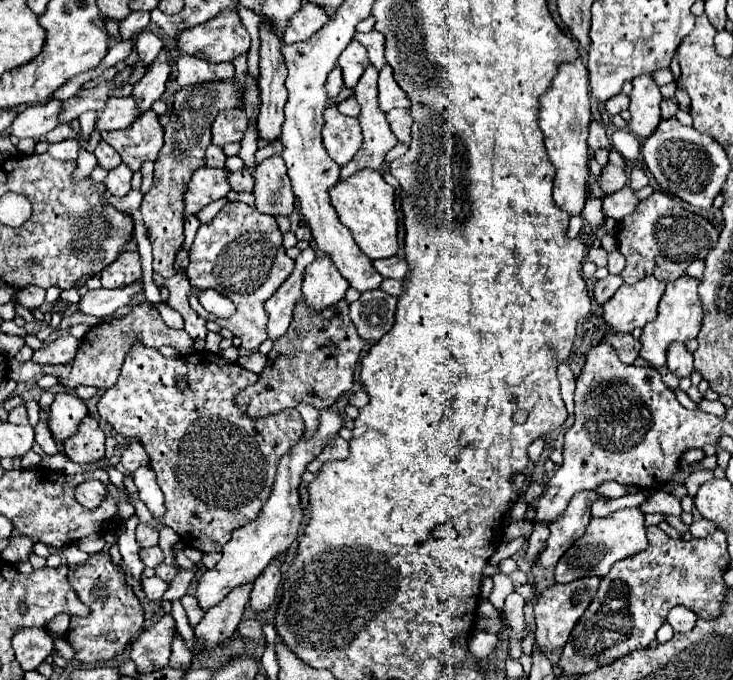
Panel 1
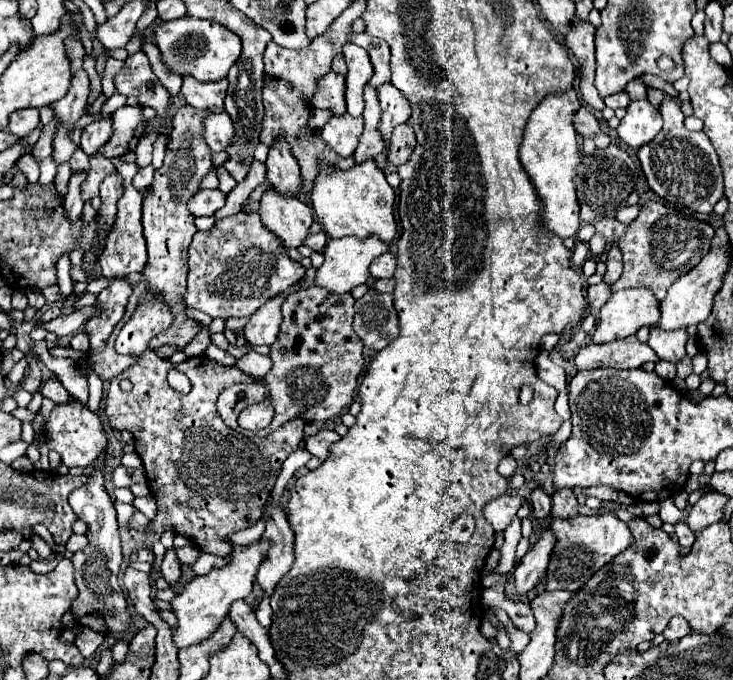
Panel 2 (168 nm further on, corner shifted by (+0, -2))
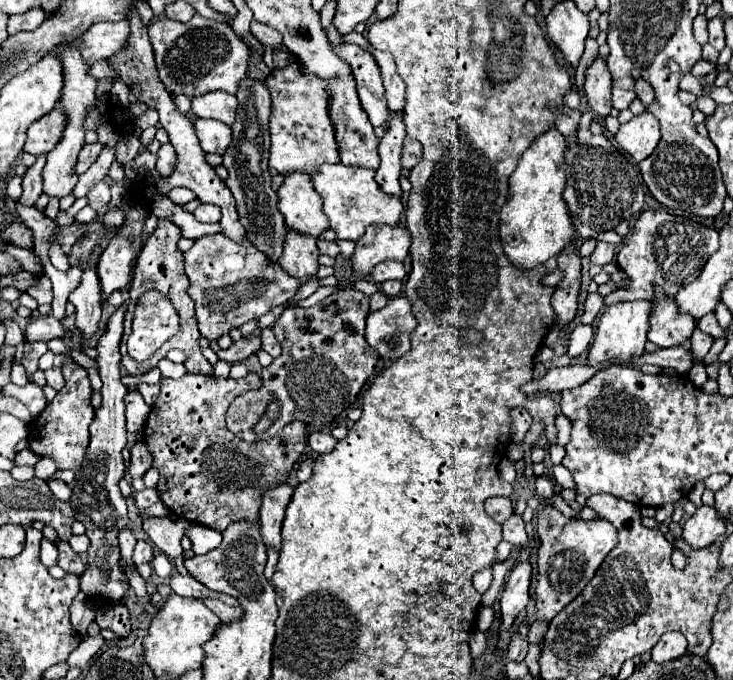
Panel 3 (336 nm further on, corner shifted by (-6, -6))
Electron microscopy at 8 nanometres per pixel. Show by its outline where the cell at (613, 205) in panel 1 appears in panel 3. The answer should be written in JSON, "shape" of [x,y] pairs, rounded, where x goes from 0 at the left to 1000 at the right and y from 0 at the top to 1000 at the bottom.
{"shape":[[[816,357],[816,360],[813,360],[813,369],[805,375],[805,387],[824,393],[827,387],[832,387],[832,384],[838,381],[838,369],[840,369],[840,363],[838,363],[838,360]]]}

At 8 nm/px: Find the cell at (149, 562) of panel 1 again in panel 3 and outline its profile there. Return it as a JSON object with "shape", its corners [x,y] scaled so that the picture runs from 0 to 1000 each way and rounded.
{"shape":[[[188,796],[186,804],[183,804],[183,813],[180,813],[180,828],[183,831],[194,831],[194,828],[205,828],[210,819],[210,807],[205,799],[199,796]]]}

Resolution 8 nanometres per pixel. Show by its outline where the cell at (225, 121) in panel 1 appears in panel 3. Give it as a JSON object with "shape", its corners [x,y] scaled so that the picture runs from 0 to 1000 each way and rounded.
{"shape":[[[267,175],[265,187],[267,187],[267,199],[270,199],[270,207],[278,225],[306,228],[306,222],[311,219],[317,207],[317,193],[311,184],[297,181],[297,178]]]}

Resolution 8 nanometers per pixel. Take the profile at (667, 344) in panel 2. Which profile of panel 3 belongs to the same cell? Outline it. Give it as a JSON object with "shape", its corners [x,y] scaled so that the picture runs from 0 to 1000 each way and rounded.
{"shape":[[[903,428],[892,431],[889,460],[887,460],[887,487],[884,499],[898,510],[922,510],[930,501],[941,499],[947,487],[947,466],[930,463],[925,457],[922,440],[914,434],[903,434]]]}

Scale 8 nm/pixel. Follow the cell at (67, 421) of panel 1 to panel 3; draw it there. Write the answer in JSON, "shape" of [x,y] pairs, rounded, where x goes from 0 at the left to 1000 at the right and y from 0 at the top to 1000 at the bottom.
{"shape":[[[68,540],[63,549],[63,557],[65,557],[65,566],[71,566],[76,575],[87,569],[87,554],[85,554],[85,546],[82,540]]]}

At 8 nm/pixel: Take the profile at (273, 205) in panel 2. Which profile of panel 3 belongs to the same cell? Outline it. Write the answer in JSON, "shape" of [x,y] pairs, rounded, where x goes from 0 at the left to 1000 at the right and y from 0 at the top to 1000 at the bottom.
{"shape":[[[393,340],[390,363],[382,378],[382,393],[404,407],[409,416],[417,416],[434,404],[434,363],[431,351],[420,346],[409,346],[404,340]]]}

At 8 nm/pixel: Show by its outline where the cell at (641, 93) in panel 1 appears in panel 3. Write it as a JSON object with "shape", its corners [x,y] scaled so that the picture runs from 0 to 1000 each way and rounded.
{"shape":[[[879,163],[851,181],[838,204],[846,219],[859,228],[862,240],[873,240],[895,219],[900,207],[900,181],[892,169]]]}

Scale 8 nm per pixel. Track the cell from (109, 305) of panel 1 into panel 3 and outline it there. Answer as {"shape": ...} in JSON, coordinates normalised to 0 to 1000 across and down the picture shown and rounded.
{"shape":[[[71,463],[65,466],[52,466],[41,472],[33,484],[33,501],[46,504],[46,501],[68,501],[74,496],[87,496],[87,481],[79,469]]]}

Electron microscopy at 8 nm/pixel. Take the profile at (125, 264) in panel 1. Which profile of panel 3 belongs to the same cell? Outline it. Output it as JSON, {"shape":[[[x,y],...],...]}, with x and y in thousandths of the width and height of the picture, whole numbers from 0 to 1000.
{"shape":[[[164,451],[147,472],[145,490],[134,501],[134,537],[139,554],[139,599],[131,604],[131,613],[123,625],[123,654],[117,660],[117,675],[98,710],[95,743],[106,766],[115,769],[117,787],[123,790],[120,807],[120,837],[109,849],[109,869],[123,881],[142,881],[145,887],[164,887],[166,875],[175,869],[175,851],[166,843],[161,822],[161,784],[175,772],[172,737],[161,719],[161,707],[169,699],[166,660],[172,657],[172,613],[169,613],[169,581],[172,569],[164,563],[164,499],[169,490],[166,481],[169,454]]]}

